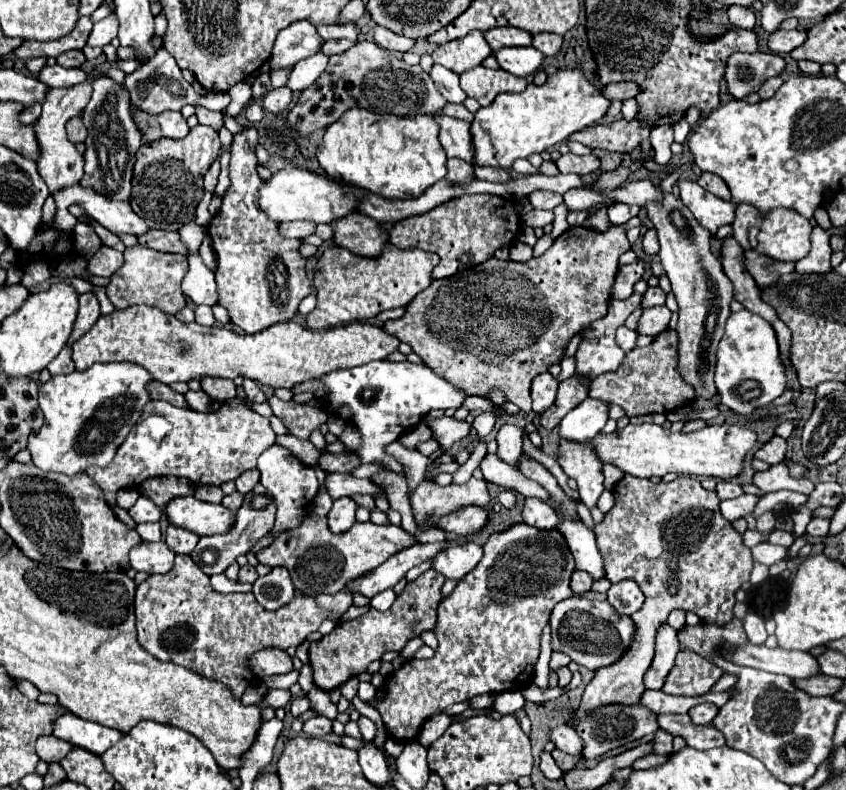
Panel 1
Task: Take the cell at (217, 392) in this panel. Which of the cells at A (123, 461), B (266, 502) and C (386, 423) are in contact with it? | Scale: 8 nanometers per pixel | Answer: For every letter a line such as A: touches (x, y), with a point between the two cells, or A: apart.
A: touches (229, 399)
B: apart
C: apart

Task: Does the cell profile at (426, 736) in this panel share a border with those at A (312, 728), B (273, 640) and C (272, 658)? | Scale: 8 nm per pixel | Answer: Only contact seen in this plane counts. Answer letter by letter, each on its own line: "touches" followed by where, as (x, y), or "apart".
A: apart
B: apart
C: apart

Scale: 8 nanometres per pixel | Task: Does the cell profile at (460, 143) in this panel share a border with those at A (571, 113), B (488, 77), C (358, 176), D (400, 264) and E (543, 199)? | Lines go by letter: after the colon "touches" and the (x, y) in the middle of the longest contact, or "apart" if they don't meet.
A: touches (470, 141)
B: apart
C: touches (438, 137)
D: apart
E: apart

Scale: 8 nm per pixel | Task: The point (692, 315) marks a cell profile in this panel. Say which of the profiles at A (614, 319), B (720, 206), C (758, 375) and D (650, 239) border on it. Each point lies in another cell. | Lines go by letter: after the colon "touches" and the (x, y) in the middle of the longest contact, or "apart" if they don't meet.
A: apart
B: touches (694, 216)
C: touches (716, 352)
D: touches (657, 238)

